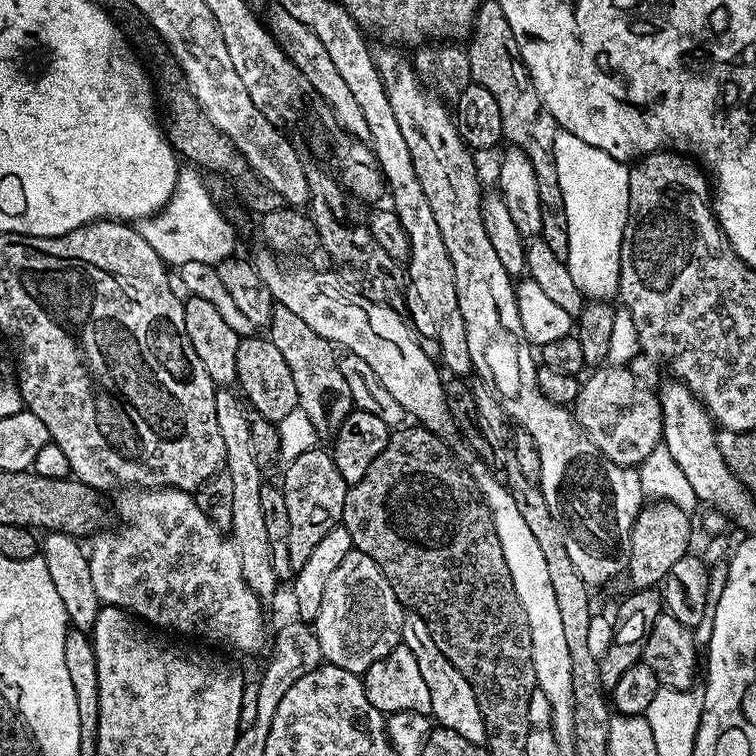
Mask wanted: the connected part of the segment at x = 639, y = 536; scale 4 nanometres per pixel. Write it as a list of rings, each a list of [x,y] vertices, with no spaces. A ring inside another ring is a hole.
[[[668,500],[653,501],[641,509],[631,530],[631,558],[627,573],[633,589],[657,587],[663,583],[671,566],[690,551],[691,515]]]

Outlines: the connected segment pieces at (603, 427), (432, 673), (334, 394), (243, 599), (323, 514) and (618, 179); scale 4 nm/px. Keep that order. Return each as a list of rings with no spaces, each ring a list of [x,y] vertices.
[[[606,366],[593,372],[596,373],[581,383],[572,413],[608,460],[624,467],[637,467],[663,441],[664,413],[659,395],[640,388],[636,374],[625,367]]]
[[[415,614],[405,615],[402,643],[411,650],[414,658],[418,658],[418,670],[422,670],[426,686],[430,686],[431,715],[435,723],[439,727],[448,728],[454,734],[462,734],[466,742],[483,745],[486,741],[486,726],[478,710],[474,690],[470,690],[470,682],[466,682],[462,674],[458,674],[458,670],[448,661],[446,654],[438,650],[434,638],[428,632],[428,623]]]
[[[276,304],[272,309],[272,320],[268,323],[266,335],[278,346],[282,358],[286,358],[286,366],[290,366],[290,374],[294,374],[294,386],[298,390],[299,407],[306,410],[306,418],[314,422],[317,437],[335,437],[342,422],[354,411],[350,386],[346,378],[342,378],[337,349],[322,334],[310,330],[298,314],[286,310],[286,306]]]
[[[125,488],[117,491],[116,512],[120,515],[120,520],[124,523],[124,528],[116,528],[113,532],[101,531],[99,535],[91,541],[92,550],[87,553],[90,566],[91,581],[94,582],[94,591],[100,599],[101,605],[109,604],[125,608],[133,616],[155,626],[160,630],[167,630],[169,633],[181,632],[184,636],[201,636],[204,640],[217,640],[220,644],[229,644],[232,648],[237,648],[240,652],[252,652],[264,640],[264,622],[266,626],[266,612],[262,607],[259,596],[255,596],[250,590],[248,583],[242,578],[242,562],[236,549],[235,543],[227,535],[222,533],[221,525],[216,524],[198,506],[195,495],[190,492],[183,492],[177,488]]]
[[[317,446],[306,450],[306,454],[298,454],[294,462],[283,469],[284,481],[282,487],[286,498],[286,510],[290,513],[290,566],[299,570],[306,566],[310,554],[318,547],[318,542],[330,534],[341,523],[344,516],[344,503],[348,500],[350,486],[338,474],[338,466],[332,461],[331,451],[322,450]]]
[[[563,130],[557,131],[554,138],[553,156],[568,220],[566,263],[570,278],[588,300],[608,300],[620,291],[620,251],[630,202],[629,165]]]

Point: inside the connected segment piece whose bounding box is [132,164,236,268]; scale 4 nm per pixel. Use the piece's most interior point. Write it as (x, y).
(191, 228)

